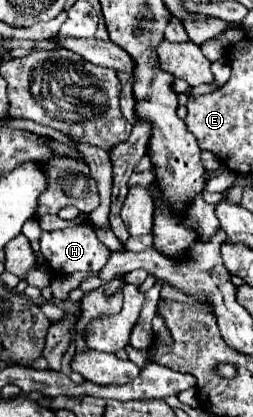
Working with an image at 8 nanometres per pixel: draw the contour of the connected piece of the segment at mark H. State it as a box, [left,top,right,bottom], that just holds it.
[41,226,107,274]

